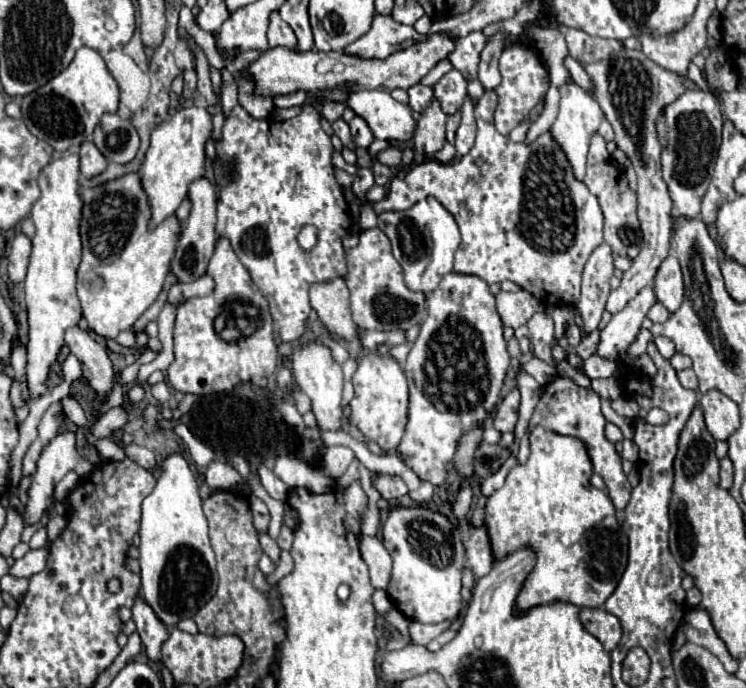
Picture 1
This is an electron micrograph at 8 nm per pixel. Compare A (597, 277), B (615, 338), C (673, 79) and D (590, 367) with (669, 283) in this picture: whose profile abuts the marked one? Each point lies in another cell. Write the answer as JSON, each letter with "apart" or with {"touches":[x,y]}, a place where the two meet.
{"A":"apart","B":{"touches":[654,292]},"C":{"touches":[659,267]},"D":"apart"}

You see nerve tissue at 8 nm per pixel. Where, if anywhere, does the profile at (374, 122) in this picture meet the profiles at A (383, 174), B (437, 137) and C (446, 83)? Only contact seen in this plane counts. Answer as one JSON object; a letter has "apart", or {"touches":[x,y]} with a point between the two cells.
{"A":"apart","B":{"touches":[413,131]},"C":"apart"}

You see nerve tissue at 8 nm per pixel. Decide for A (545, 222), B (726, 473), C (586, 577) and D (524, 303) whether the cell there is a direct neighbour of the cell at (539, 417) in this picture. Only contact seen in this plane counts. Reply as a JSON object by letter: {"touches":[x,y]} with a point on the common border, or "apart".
{"A":"apart","B":"apart","C":{"touches":[571,436]},"D":"apart"}

